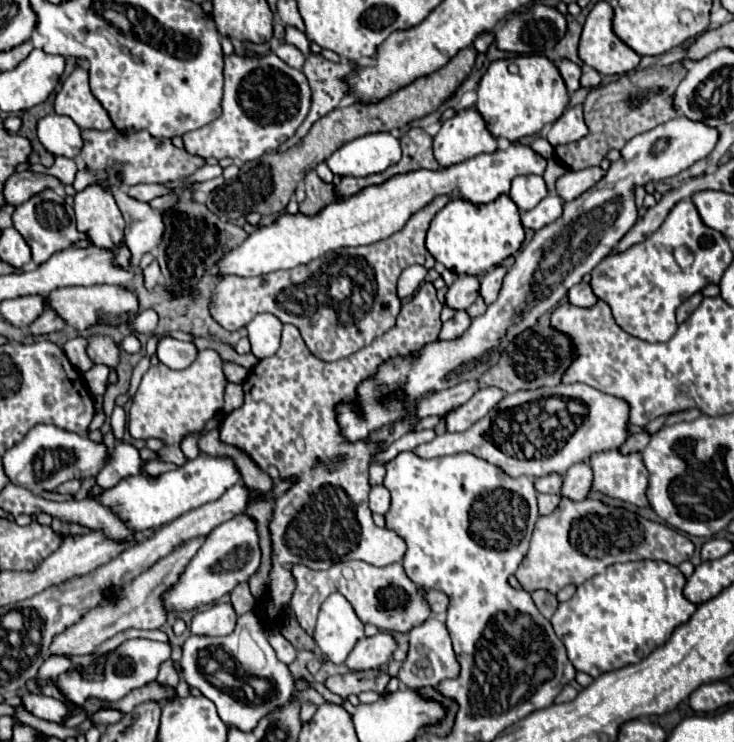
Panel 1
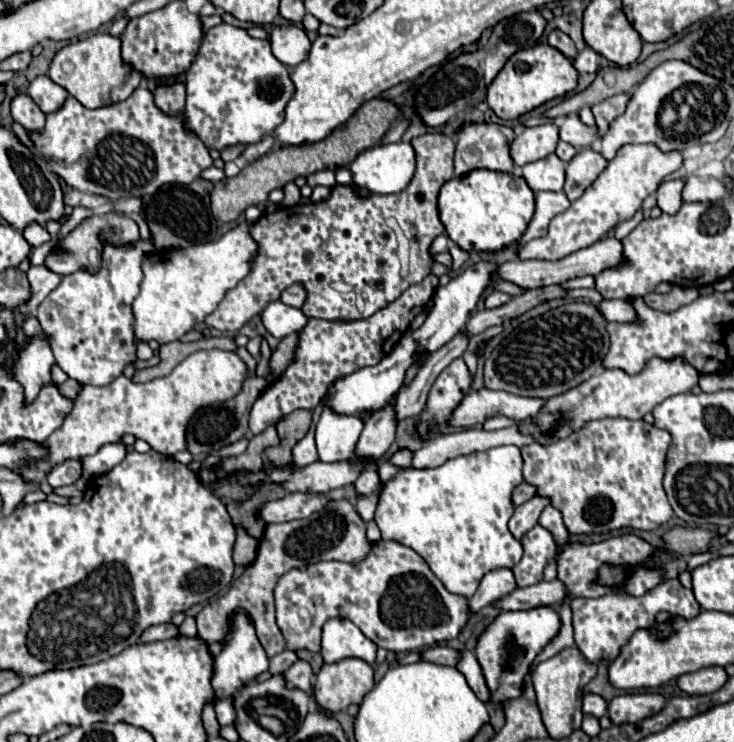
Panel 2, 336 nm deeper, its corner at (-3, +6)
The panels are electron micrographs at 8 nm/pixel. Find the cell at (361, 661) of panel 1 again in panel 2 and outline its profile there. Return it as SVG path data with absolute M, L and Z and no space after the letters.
M343 658L333 664L323 664L315 676L315 698L329 712L347 710L349 704L359 704L375 684L375 670L361 658Z

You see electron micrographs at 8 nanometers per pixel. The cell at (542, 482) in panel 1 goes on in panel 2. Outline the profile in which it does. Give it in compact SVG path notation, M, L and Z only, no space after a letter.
M523 480L523 482L515 488L515 492L513 492L513 504L519 506L519 504L531 500L531 498L535 496L535 492L537 492L537 488L535 488L533 484L529 484L529 482Z

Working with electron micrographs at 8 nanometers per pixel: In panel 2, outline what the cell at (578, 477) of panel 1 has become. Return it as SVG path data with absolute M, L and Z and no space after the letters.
M537 494L537 496L533 496L529 502L517 506L513 518L509 520L509 530L513 532L513 536L521 538L525 532L529 532L529 530L537 524L539 514L543 512L543 508L545 508L547 504L551 504L551 500Z

